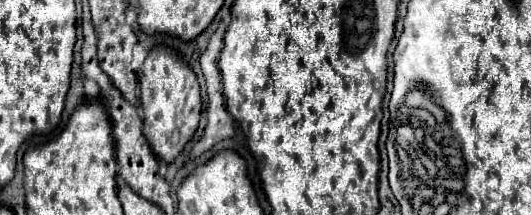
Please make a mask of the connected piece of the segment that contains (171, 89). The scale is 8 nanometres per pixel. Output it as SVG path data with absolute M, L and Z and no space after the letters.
M156 46L148 52L142 68L138 70L140 82L140 106L144 112L144 134L156 156L164 162L172 162L186 142L194 136L200 122L200 84L192 68L184 58L168 46Z

